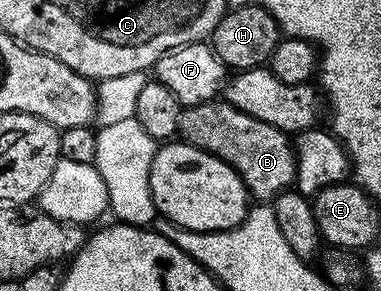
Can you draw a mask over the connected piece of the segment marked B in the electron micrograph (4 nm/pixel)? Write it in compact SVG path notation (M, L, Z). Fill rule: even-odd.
M223 99L181 108L178 127L179 140L222 159L239 173L249 198L257 202L271 202L295 182L296 151L289 134L262 119L254 119L254 115L246 115L246 111L238 111L238 107L230 107Z

